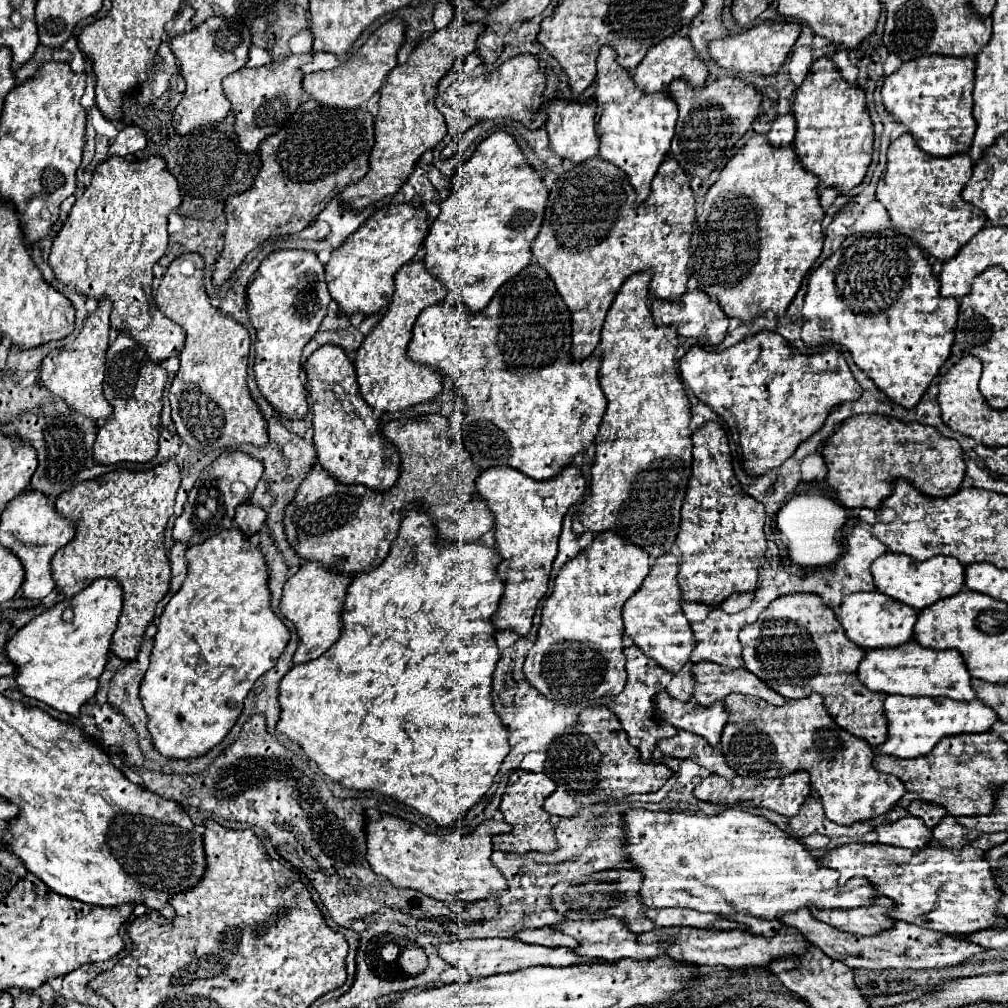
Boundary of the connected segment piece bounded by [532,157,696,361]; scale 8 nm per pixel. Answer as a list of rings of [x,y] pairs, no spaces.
[[[592,157],[586,159],[584,163],[574,165],[570,171],[562,173],[550,189],[542,229],[538,237],[532,241],[532,255],[538,257],[538,263],[550,273],[558,293],[572,311],[572,355],[576,361],[592,355],[592,351],[600,343],[602,323],[614,301],[614,295],[632,273],[650,269],[652,271],[650,293],[656,295],[658,299],[678,301],[686,293],[690,239],[694,233],[694,219],[696,219],[694,193],[686,171],[680,167],[680,163],[676,163],[676,159],[666,157],[656,175],[652,195],[640,205],[634,203],[636,203],[636,191],[628,183],[628,175],[624,175],[624,171],[620,171],[616,165],[600,157]]]

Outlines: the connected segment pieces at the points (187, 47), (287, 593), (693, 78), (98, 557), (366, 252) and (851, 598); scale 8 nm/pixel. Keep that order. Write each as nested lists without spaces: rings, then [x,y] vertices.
[[[210,17],[202,25],[194,27],[190,33],[172,37],[170,49],[180,65],[180,75],[186,79],[184,97],[174,111],[176,133],[186,135],[200,125],[218,123],[228,115],[230,101],[224,95],[222,79],[248,63],[250,45],[252,45],[252,33],[248,25],[224,17]]]
[[[306,561],[300,569],[286,581],[284,595],[280,601],[280,611],[296,625],[300,635],[298,651],[294,653],[294,663],[306,663],[320,657],[342,633],[342,607],[350,581],[354,575],[340,575],[328,571],[322,563]]]
[[[676,31],[676,35],[670,35],[668,39],[662,39],[654,47],[650,47],[634,73],[634,81],[644,93],[664,91],[674,79],[686,79],[692,87],[700,87],[708,79],[708,65],[700,59],[700,55],[696,55],[696,49],[692,47],[688,35],[682,31]]]
[[[166,461],[148,471],[116,469],[88,483],[64,491],[56,509],[76,527],[76,537],[56,551],[52,577],[64,597],[74,597],[98,577],[112,577],[124,589],[124,609],[112,639],[112,651],[122,661],[132,661],[158,601],[170,589],[170,563],[164,547],[164,529],[174,513],[174,499],[180,487],[180,469]]]
[[[390,203],[374,211],[346,241],[332,251],[326,263],[326,283],[332,299],[348,315],[378,313],[392,301],[394,273],[408,263],[420,249],[428,231],[428,215],[422,207],[412,203]]]
[[[870,591],[870,593],[852,593],[842,599],[836,617],[840,625],[844,627],[844,633],[848,635],[850,641],[860,645],[864,651],[870,649],[882,649],[882,647],[898,647],[912,639],[914,623],[916,623],[916,611],[912,607],[906,607],[900,601],[890,599],[888,595],[880,591]]]

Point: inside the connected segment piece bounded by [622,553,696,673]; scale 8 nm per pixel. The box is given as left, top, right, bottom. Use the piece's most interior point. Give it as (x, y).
(653, 617)

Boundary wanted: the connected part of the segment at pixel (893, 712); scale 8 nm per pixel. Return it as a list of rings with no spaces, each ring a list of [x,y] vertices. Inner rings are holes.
[[[888,695],[884,703],[884,715],[888,721],[888,741],[876,751],[912,759],[922,757],[934,749],[942,737],[960,735],[960,733],[986,733],[998,721],[996,713],[980,699],[972,701],[954,701],[948,697],[904,697]]]

